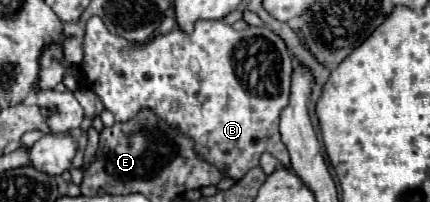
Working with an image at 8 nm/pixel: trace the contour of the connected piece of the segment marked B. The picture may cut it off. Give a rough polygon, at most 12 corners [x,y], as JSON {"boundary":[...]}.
{"boundary":[[198,20],[146,42],[86,24],[82,86],[150,108],[234,182],[280,140],[292,54]]}

